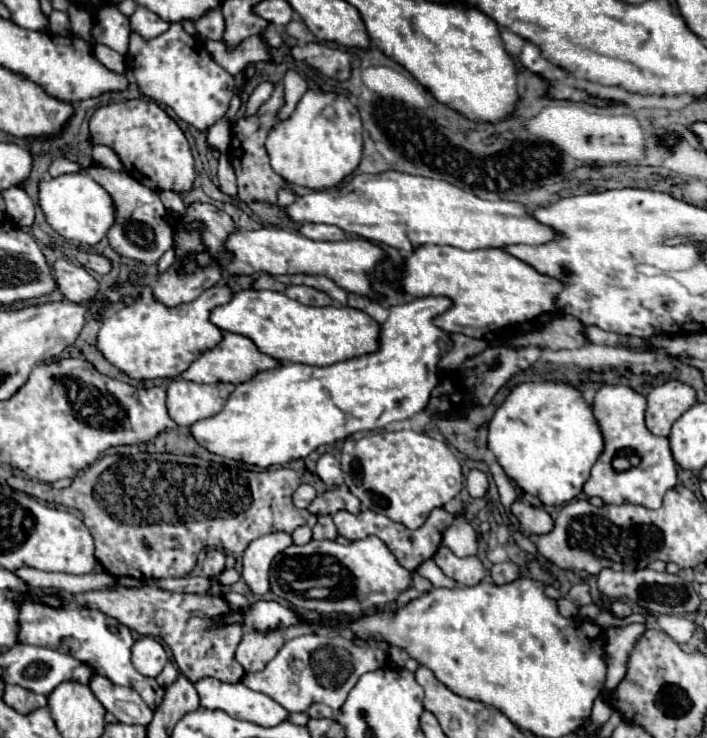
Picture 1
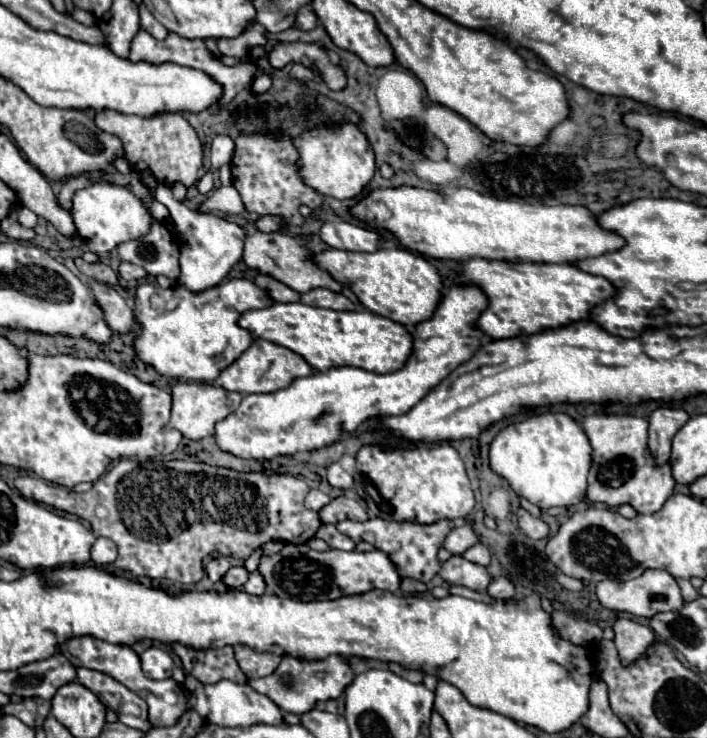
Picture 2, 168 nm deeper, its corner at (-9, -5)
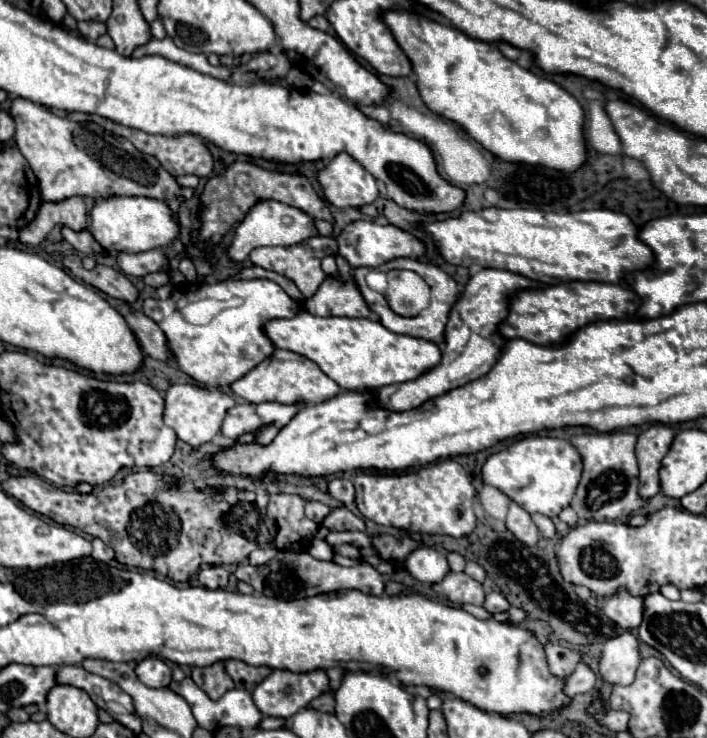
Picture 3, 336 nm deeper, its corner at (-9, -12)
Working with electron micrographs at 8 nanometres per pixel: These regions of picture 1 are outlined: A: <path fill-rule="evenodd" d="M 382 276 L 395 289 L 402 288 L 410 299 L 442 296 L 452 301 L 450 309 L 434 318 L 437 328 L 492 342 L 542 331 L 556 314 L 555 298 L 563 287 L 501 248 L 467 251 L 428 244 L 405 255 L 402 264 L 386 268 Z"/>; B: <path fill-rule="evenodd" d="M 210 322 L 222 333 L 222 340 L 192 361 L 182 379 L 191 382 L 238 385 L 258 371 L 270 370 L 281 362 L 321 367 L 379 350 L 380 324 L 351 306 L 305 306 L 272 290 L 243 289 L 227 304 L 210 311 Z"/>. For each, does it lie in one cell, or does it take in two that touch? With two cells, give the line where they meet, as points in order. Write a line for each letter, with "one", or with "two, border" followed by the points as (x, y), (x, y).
A: one
B: two, border (223, 331), (233, 331), (245, 335), (262, 352), (279, 362)

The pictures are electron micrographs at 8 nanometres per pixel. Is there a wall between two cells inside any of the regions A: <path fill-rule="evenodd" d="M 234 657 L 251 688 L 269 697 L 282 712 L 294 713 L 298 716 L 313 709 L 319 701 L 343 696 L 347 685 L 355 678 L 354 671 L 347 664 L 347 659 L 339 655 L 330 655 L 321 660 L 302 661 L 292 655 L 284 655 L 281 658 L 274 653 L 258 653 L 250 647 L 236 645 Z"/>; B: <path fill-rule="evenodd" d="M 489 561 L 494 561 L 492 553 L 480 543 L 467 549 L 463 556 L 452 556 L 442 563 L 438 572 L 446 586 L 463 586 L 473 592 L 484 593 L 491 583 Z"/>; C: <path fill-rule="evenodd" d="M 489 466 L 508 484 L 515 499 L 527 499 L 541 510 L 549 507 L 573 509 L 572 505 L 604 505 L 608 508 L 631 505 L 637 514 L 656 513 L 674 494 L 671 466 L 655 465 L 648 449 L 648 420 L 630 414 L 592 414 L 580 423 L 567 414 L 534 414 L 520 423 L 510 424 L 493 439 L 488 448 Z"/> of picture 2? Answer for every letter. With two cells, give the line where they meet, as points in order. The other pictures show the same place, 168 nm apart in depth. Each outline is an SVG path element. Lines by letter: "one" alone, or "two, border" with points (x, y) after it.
A: two, border (282, 658), (269, 674), (248, 680)
B: two, border (462, 556), (475, 563), (488, 568)
C: two, border (580, 423), (580, 427), (588, 438), (591, 448), (591, 462), (586, 476), (584, 502)

